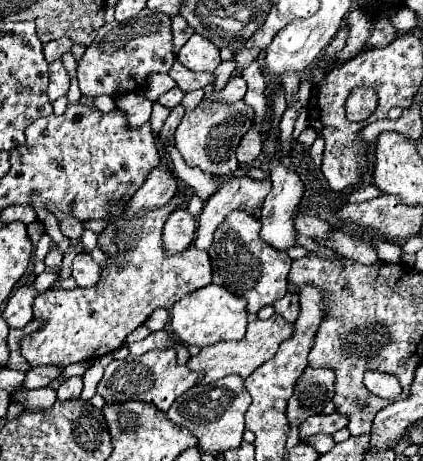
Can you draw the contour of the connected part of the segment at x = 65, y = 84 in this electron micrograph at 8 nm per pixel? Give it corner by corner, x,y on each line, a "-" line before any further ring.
57,59
55,63
49,65
49,99
55,101
69,91
69,75
63,67
63,61

